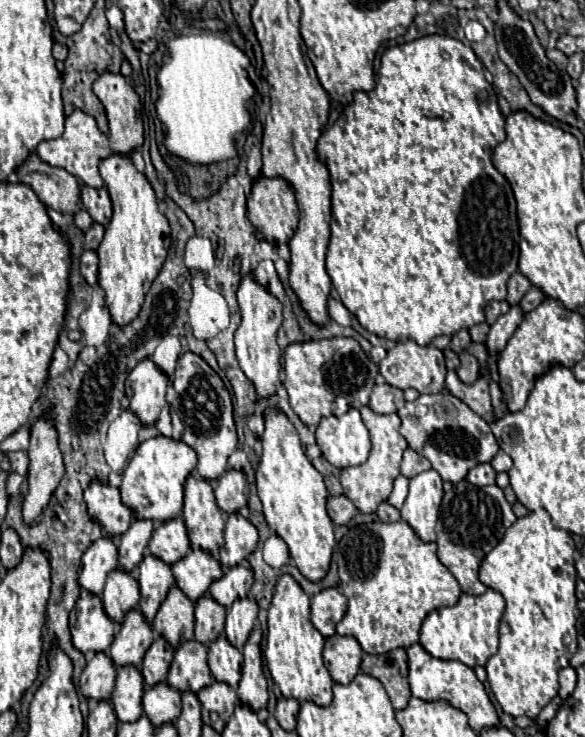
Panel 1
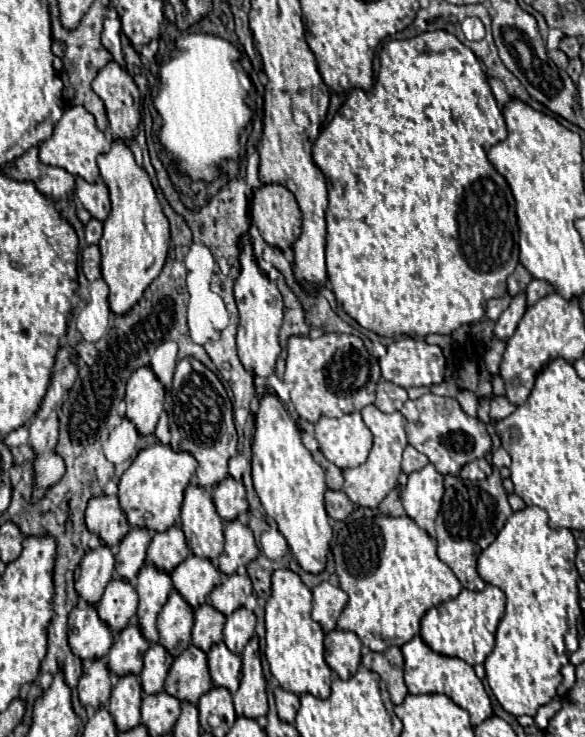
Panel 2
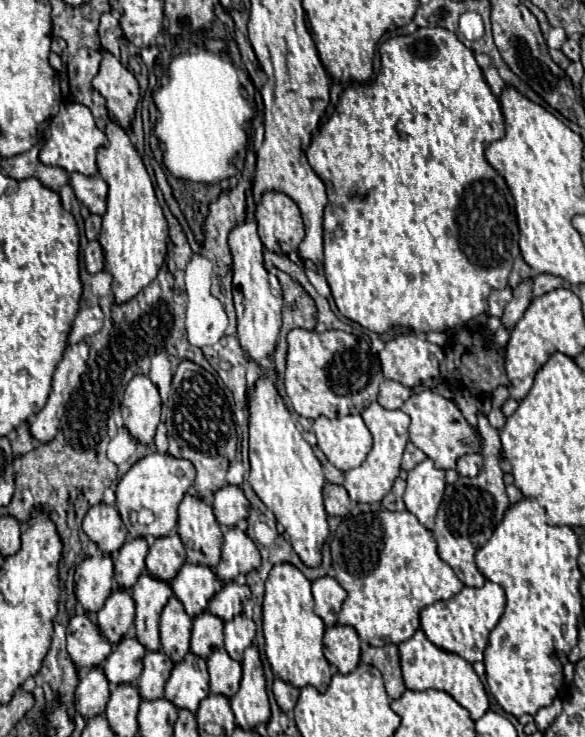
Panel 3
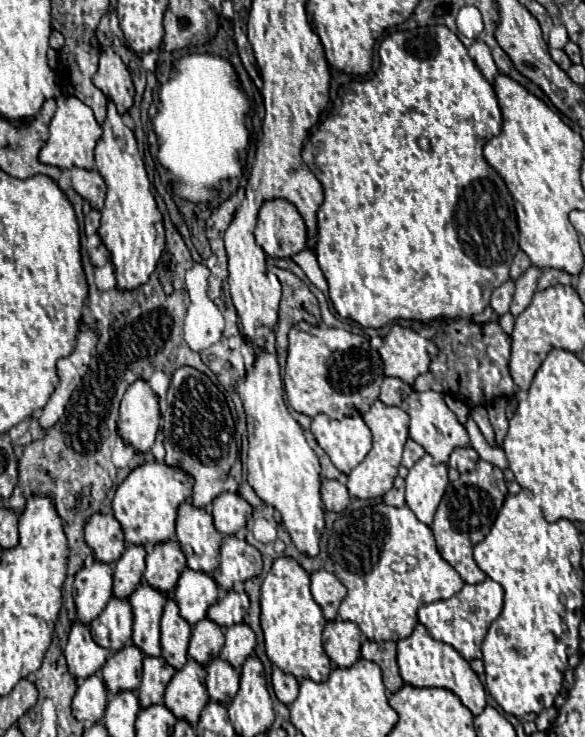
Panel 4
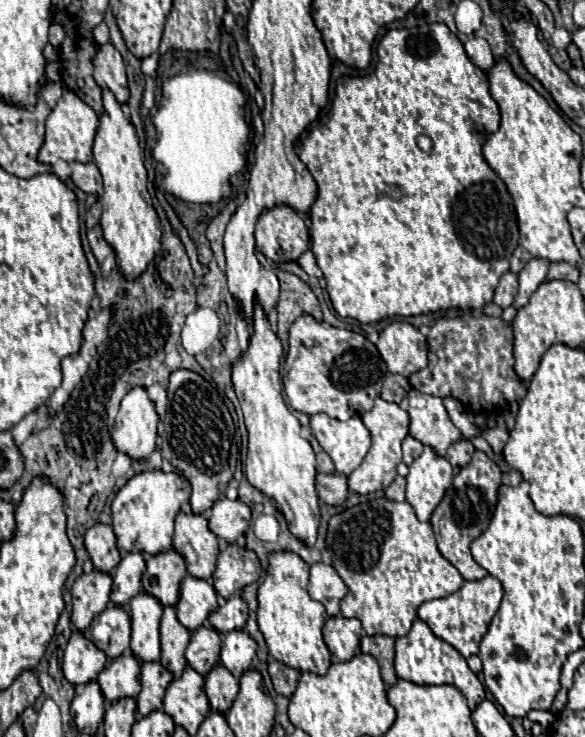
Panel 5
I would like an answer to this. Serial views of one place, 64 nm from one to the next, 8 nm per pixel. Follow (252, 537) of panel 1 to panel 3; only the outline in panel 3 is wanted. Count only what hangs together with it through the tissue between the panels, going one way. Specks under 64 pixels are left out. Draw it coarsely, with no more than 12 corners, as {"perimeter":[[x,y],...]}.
{"perimeter":[[240,528],[224,534],[214,574],[234,580],[260,566],[256,544]]}

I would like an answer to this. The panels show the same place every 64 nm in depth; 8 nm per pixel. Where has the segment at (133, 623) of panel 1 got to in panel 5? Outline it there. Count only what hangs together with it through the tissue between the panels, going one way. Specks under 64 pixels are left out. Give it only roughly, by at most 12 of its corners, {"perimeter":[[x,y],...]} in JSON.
{"perimeter":[[132,652],[108,662],[96,682],[112,704],[140,692],[140,662]]}

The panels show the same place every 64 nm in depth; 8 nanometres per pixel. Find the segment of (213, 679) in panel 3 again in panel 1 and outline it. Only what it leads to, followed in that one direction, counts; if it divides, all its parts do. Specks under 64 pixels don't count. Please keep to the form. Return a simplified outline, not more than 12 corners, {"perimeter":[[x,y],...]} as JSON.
{"perimeter":[[222,634],[208,644],[214,680],[236,688],[242,652]]}

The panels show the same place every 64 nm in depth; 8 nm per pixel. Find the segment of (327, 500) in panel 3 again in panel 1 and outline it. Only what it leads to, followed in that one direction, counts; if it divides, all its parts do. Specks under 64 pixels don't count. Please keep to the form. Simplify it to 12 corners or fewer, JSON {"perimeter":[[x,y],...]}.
{"perimeter":[[328,496],[328,516],[346,524],[356,514],[354,504],[342,496]]}

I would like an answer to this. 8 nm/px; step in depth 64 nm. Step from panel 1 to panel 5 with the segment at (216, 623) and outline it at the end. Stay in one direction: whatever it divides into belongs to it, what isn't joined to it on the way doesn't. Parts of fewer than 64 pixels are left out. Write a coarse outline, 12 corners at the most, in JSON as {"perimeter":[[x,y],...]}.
{"perimeter":[[210,626],[192,632],[186,662],[206,676],[220,656],[220,634]]}

